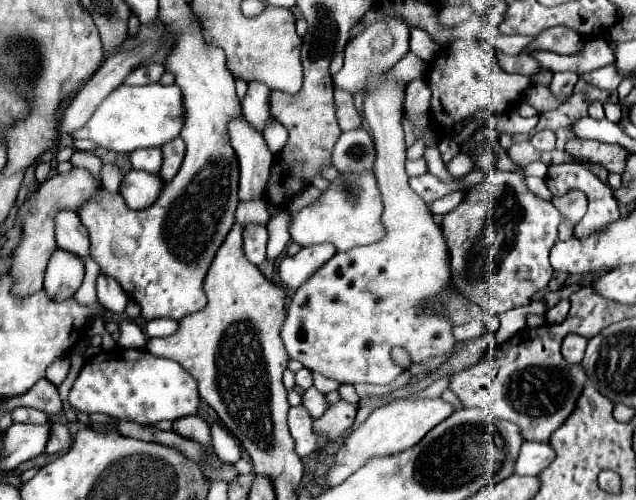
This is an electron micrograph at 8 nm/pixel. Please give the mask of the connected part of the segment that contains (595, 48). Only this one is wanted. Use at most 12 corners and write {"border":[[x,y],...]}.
{"border":[[606,39],[588,41],[576,55],[538,51],[552,71],[592,71],[616,61]]}

